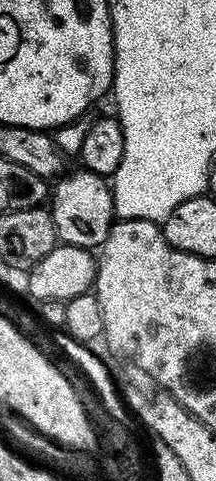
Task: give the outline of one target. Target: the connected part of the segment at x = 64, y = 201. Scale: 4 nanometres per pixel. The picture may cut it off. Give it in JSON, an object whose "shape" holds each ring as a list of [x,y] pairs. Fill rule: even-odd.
{"shape":[[[85,169],[77,170],[71,170],[53,184],[48,210],[54,218],[56,233],[62,243],[73,247],[98,249],[108,237],[111,225],[116,221],[114,193],[111,184],[103,176]]]}

